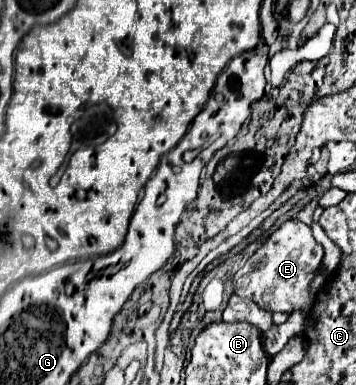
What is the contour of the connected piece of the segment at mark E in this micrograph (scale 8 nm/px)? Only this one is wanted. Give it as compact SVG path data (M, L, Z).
M289 220L273 232L251 256L251 260L233 276L235 294L253 300L263 310L291 314L309 304L311 298L307 298L307 290L311 284L311 274L315 274L321 262L323 246L313 238L311 228L299 220Z

